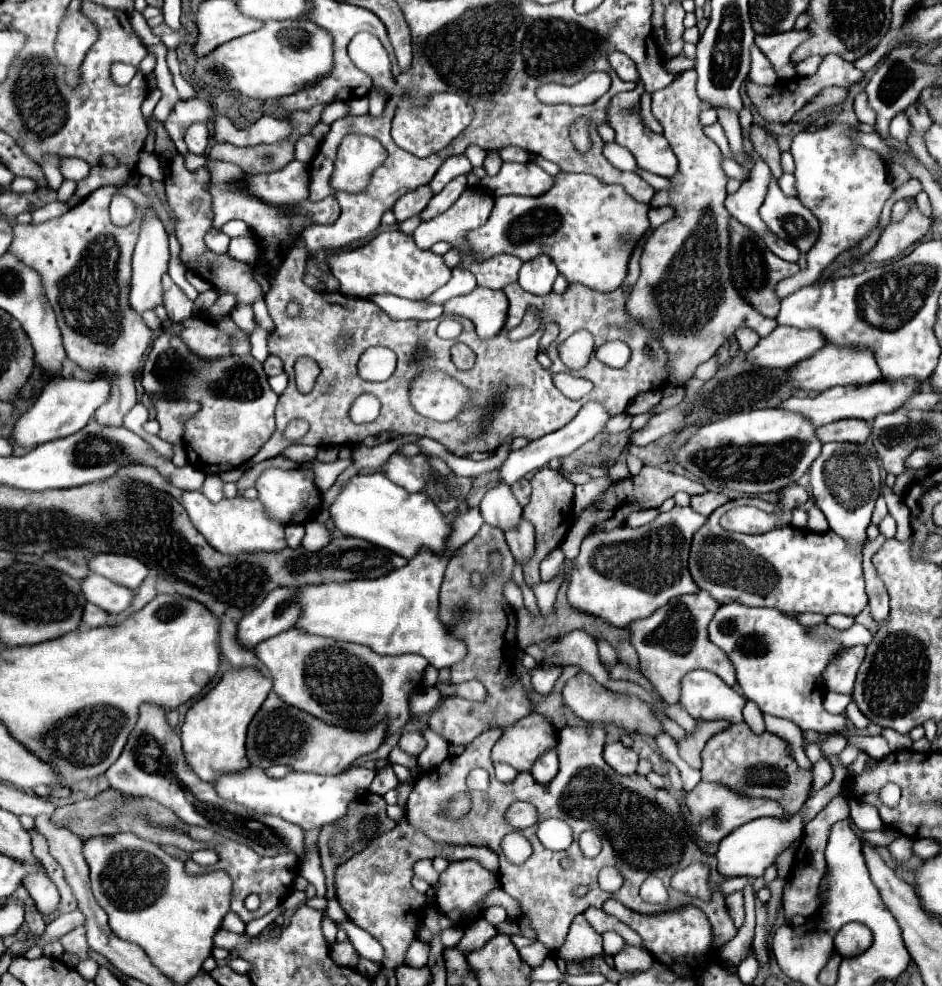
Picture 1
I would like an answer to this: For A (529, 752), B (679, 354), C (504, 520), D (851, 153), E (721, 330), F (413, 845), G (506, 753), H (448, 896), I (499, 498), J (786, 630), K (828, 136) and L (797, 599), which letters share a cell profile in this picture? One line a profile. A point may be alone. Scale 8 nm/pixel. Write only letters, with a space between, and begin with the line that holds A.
A G
B E
C I
D K
F
H
J
L

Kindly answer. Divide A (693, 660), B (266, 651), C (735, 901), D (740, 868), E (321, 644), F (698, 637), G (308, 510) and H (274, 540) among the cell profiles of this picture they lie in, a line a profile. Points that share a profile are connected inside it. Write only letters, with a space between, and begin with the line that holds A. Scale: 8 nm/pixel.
A F
B E
C
D
G
H

